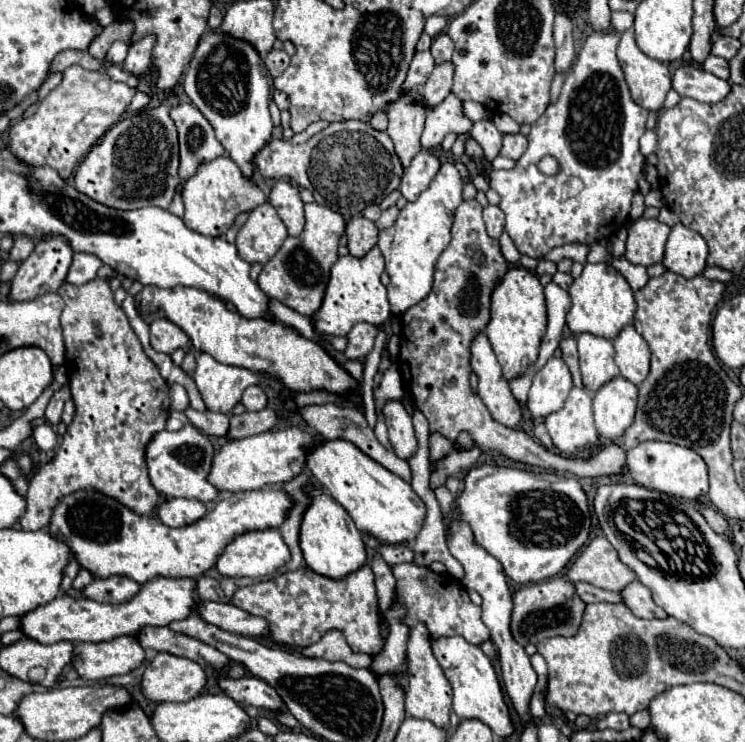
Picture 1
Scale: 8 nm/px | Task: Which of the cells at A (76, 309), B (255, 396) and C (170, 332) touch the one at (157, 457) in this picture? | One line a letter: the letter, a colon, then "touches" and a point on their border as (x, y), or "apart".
A: touches (145, 464)
B: apart
C: apart

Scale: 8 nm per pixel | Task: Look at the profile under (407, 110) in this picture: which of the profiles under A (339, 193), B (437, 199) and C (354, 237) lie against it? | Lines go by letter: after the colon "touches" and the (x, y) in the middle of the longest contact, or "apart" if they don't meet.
A: touches (394, 149)
B: apart
C: apart

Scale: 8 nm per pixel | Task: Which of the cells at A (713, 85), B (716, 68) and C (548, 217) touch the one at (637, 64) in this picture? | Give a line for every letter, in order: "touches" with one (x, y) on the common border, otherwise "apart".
A: touches (671, 78)
B: apart
C: touches (625, 79)

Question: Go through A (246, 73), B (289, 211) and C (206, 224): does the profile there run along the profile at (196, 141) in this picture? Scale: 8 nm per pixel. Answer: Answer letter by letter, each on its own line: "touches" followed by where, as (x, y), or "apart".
A: touches (210, 125)
B: apart
C: touches (200, 164)

